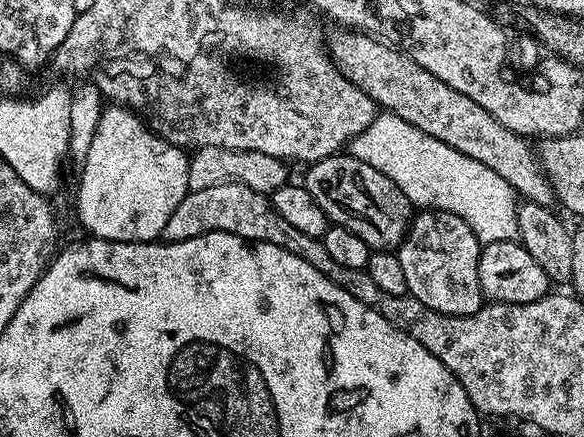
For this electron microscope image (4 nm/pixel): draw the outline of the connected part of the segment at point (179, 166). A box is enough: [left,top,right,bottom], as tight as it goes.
[77,106,190,244]

